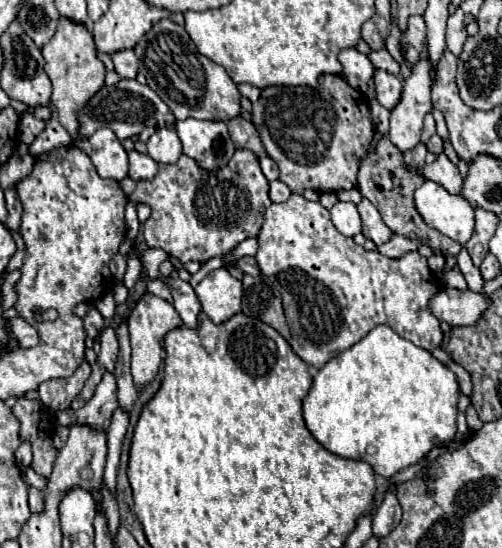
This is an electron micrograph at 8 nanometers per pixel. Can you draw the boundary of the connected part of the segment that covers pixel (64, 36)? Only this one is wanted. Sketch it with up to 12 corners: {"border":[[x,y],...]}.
{"border":[[61,16],[45,44],[51,106],[73,138],[75,112],[99,92],[105,66],[83,22]]}

